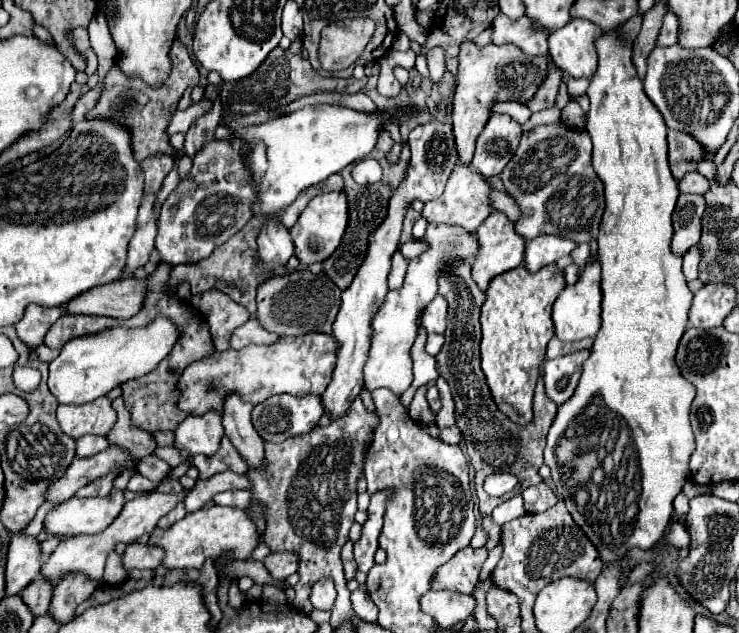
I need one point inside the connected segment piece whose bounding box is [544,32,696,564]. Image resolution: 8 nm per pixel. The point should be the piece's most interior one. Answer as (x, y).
(630, 388)

